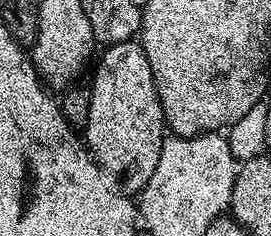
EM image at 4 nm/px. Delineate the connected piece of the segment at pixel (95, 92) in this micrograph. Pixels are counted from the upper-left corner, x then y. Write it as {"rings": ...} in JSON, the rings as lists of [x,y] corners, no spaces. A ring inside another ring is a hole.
{"rings":[[[128,39],[122,43],[110,43],[100,52],[92,75],[93,87],[88,88],[89,116],[83,128],[85,146],[102,171],[110,176],[122,175],[125,178],[126,192],[139,193],[147,181],[151,181],[151,173],[155,173],[155,165],[159,165],[159,153],[167,137],[165,114],[159,101],[155,77],[151,73],[151,61],[147,61],[147,53],[141,48],[140,42]]]}

